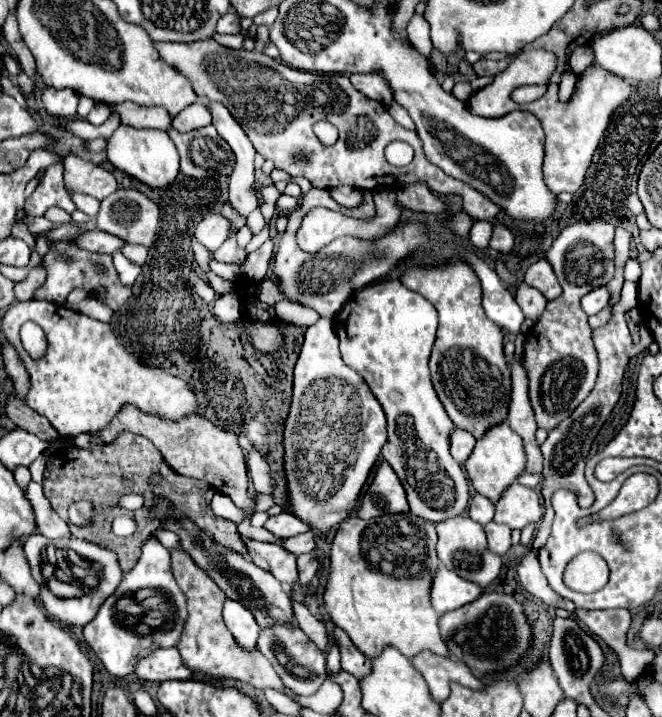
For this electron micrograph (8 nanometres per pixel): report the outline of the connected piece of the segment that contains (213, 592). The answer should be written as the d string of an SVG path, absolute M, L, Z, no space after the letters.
M172 551L172 569L180 589L188 597L188 623L178 643L182 661L192 671L206 673L214 679L236 679L236 681L250 683L256 689L272 687L280 693L286 693L284 683L276 675L272 663L268 663L268 659L260 651L244 651L236 647L232 633L222 621L222 607L226 601L224 591L220 591L220 587L216 587L216 583L200 567L196 567L192 557L188 557L184 551Z

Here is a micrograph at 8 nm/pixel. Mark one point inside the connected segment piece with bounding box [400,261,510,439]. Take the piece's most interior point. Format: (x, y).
(469, 372)

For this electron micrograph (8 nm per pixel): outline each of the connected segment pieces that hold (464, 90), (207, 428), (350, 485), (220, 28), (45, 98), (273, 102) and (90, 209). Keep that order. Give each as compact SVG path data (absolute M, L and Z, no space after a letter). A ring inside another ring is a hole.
M469 82L455 83L452 94L460 101L466 102L472 95L473 89Z
M126 405L110 423L110 427L106 427L102 431L104 441L112 443L116 441L116 437L122 431L130 431L134 435L142 435L148 437L156 449L164 455L166 463L180 475L186 477L194 477L194 479L202 479L206 483L210 483L212 487L218 481L218 491L228 495L236 507L240 507L246 517L240 523L240 535L254 539L254 541L268 541L268 543L282 543L284 539L272 535L268 529L258 529L252 527L250 519L254 513L254 497L248 493L250 489L250 479L248 479L248 469L246 469L246 459L244 459L244 449L238 443L238 437L230 431L222 431L216 425L212 425L208 419L200 417L200 415L188 415L182 421L168 421L162 417L154 417L154 415L144 415L140 409Z
M318 319L306 329L306 339L294 369L294 393L292 407L284 429L284 449L286 449L286 479L290 491L290 505L286 511L294 513L302 521L310 523L314 529L328 531L356 509L358 495L366 483L370 469L374 467L382 445L386 443L386 417L382 405L366 385L366 381L340 357L338 337L330 319Z
M226 13L216 23L218 33L238 33L240 31L240 17L238 13Z
M38 75L38 87L44 91L42 93L42 103L48 113L52 115L74 115L78 107L78 95L72 89L52 89L46 87Z
M202 39L196 43L154 43L154 45L166 63L176 67L184 77L188 77L194 93L200 99L218 101L218 103L226 105L228 111L232 113L232 117L242 125L244 133L248 135L248 139L252 141L256 151L260 155L264 155L266 159L272 159L274 167L286 171L290 177L304 175L312 183L312 187L322 187L322 189L332 189L338 185L350 185L354 189L358 189L358 187L360 189L376 189L378 185L382 185L382 177L392 179L390 187L406 187L412 183L426 183L432 193L460 195L464 199L464 211L470 217L490 221L500 211L500 207L496 207L496 203L488 201L486 195L480 195L480 191L476 191L474 187L468 187L466 183L448 177L440 167L428 163L423 152L422 141L418 139L418 135L414 131L408 131L402 125L398 125L392 119L392 115L384 109L382 103L372 101L368 97L364 97L362 93L358 93L350 85L346 75L298 71L298 69L292 69L292 67L276 61L276 59L266 57L264 53L254 53L254 51L244 51L244 49L234 51L234 49L218 45L214 39ZM318 119L330 119L338 127L340 137L334 145L322 145L318 141L318 137L314 135L312 125ZM390 141L410 143L414 149L414 161L406 167L394 167L388 161L384 161L384 147Z
M70 193L70 199L74 201L76 209L84 211L84 213L86 213L86 215L90 215L90 217L94 217L94 215L98 213L98 209L100 209L100 201L98 201L98 199L94 199L94 197L90 197L90 195Z

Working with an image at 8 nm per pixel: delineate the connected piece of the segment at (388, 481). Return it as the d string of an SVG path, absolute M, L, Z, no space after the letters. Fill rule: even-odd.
M382 461L376 469L372 483L360 497L360 507L356 509L360 519L372 519L386 513L406 513L408 501L400 479L394 475L388 461Z

